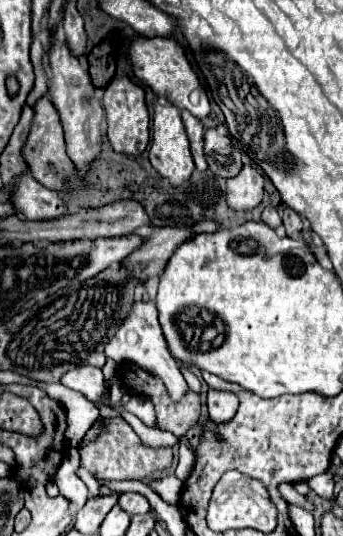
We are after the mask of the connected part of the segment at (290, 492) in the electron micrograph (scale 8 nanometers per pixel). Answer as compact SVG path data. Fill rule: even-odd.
M287 482L279 484L279 494L281 494L287 502L297 504L297 506L303 506L303 508L307 508L309 512L313 512L313 508L311 508L311 504L307 502L307 498L305 498L305 496L301 496L301 494L297 494L297 492L293 490L293 486L291 486L291 484L287 484Z

